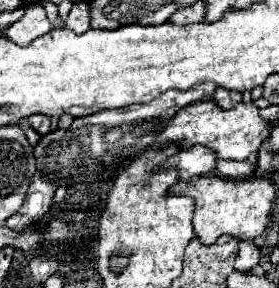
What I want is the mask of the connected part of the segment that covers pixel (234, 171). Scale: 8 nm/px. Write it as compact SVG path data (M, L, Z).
M250 154L250 158L238 162L238 160L220 160L216 162L216 172L222 178L230 178L230 180L246 180L250 176L254 176L256 172L256 154Z

